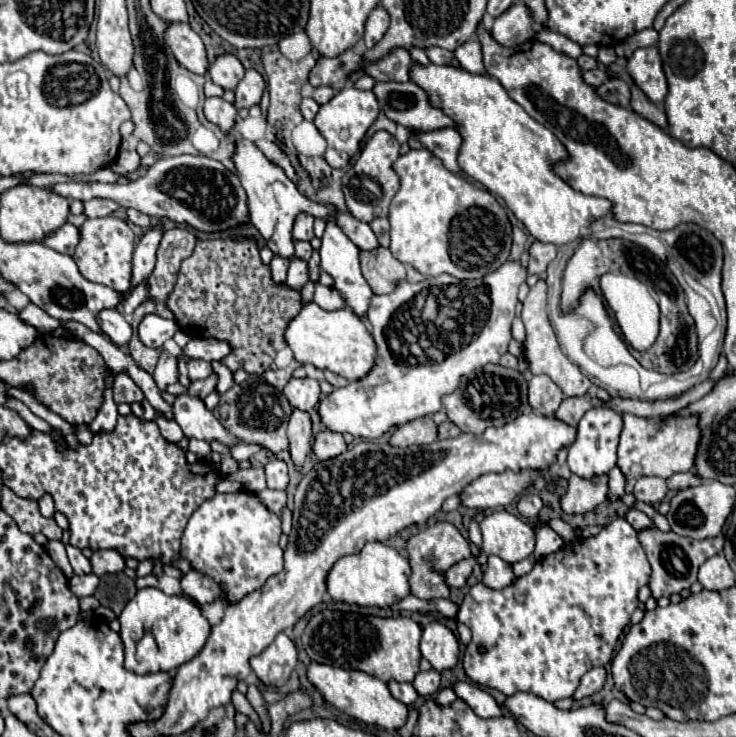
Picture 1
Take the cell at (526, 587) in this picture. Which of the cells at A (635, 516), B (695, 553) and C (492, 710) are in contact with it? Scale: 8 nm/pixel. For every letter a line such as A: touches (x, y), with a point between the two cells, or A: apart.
A: touches (630, 524)
B: touches (645, 556)
C: touches (476, 683)

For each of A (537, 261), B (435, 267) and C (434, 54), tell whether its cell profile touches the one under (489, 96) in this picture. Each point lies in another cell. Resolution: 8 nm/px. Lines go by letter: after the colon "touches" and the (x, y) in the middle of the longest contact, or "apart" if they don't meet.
A: touches (545, 242)
B: touches (488, 191)
C: touches (441, 64)

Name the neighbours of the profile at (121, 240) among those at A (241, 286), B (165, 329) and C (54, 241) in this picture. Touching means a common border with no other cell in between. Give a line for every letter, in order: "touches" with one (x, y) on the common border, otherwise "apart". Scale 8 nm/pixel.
A: apart
B: apart
C: touches (77, 243)

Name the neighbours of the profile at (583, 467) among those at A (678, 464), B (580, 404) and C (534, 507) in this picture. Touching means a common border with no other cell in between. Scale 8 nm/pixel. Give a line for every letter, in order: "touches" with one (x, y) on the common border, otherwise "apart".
A: touches (618, 440)
B: touches (587, 410)
C: apart

